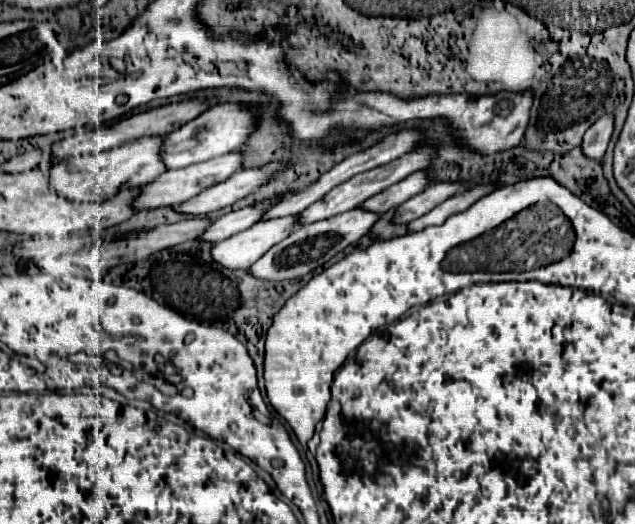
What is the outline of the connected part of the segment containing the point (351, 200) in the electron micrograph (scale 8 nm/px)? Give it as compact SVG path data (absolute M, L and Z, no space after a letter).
M418 148L418 150L412 150L412 152L404 154L402 158L394 160L394 162L390 162L390 164L386 164L386 166L378 166L378 168L374 168L374 170L368 170L368 172L362 172L362 174L350 178L348 182L342 182L340 186L336 186L334 190L330 190L322 200L318 200L318 202L314 202L312 206L308 206L308 208L298 216L298 226L306 226L306 224L310 224L310 222L326 220L326 218L332 218L332 216L336 216L336 214L342 214L342 212L348 212L348 210L358 208L366 198L370 198L370 196L386 190L388 186L404 180L408 174L426 168L426 166L430 164L430 158L432 158L432 156L434 156L434 150L430 150L430 148Z

